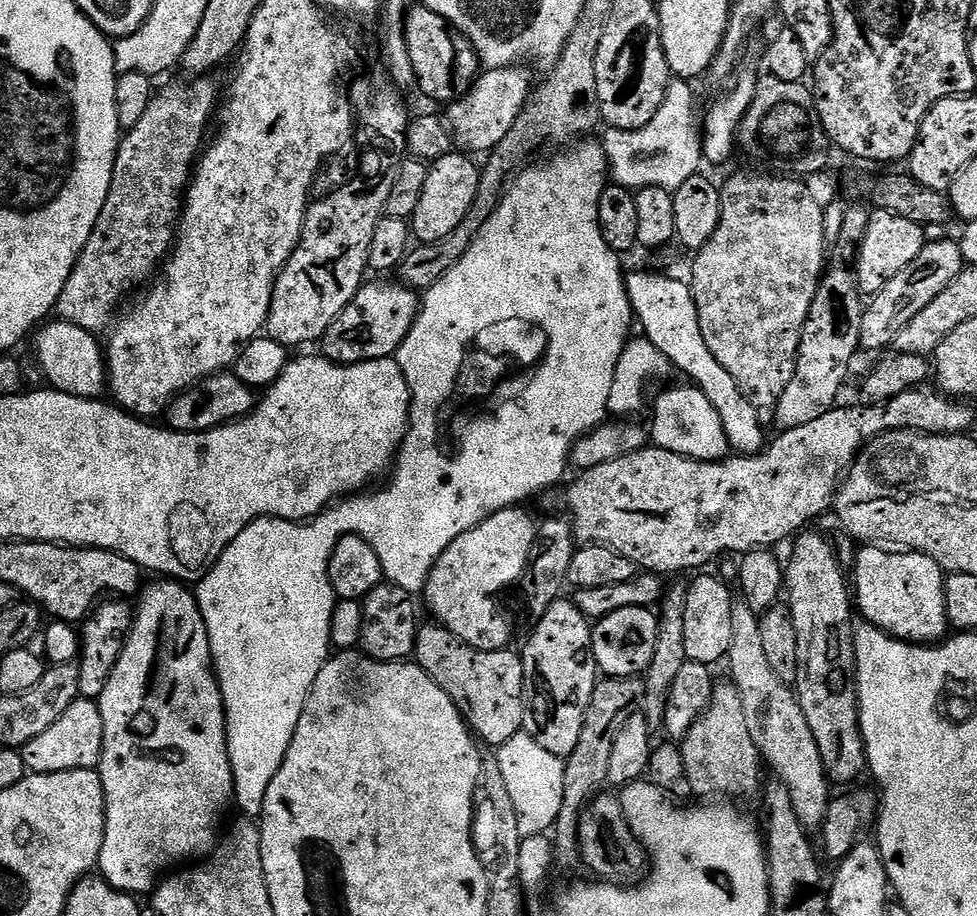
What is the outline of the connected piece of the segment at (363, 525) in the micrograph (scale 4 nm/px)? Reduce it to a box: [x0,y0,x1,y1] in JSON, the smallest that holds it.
[195,77,704,817]

